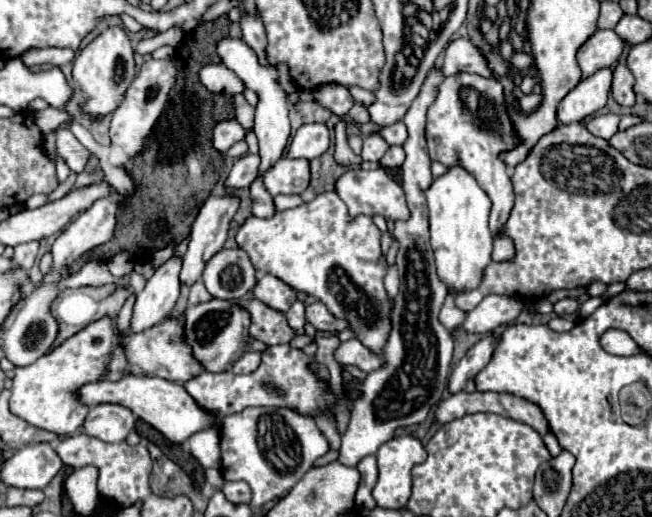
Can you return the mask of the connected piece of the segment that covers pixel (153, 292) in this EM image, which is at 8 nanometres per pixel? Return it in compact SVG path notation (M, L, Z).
M171 257L167 263L157 267L155 275L147 279L145 289L135 295L131 317L133 333L151 329L171 313L181 291L179 271L181 271L181 259Z

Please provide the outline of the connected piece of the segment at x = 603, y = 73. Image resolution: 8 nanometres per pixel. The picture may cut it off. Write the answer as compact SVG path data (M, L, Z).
M601 69L589 79L583 79L557 105L557 121L569 125L597 113L607 103L609 89L611 89L611 69Z

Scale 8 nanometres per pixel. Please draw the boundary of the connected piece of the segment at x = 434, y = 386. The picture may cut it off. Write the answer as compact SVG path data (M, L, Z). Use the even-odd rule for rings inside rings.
M431 67L419 95L415 97L411 109L403 117L409 137L403 143L405 149L405 163L401 165L401 187L405 191L407 207L411 211L407 221L395 221L393 235L399 241L397 253L397 267L401 275L399 293L395 297L395 307L391 311L391 335L389 343L385 345L385 363L371 371L363 381L355 381L353 391L359 395L353 399L353 411L349 429L341 439L341 449L337 461L347 467L357 467L357 463L367 457L375 455L377 449L387 443L393 433L401 427L419 425L427 419L429 411L439 405L443 399L443 391L447 385L447 375L453 357L453 341L449 331L439 323L437 315L445 301L447 289L437 279L435 263L433 263L433 249L429 245L429 209L425 203L425 191L429 189L431 177L431 159L425 151L425 123L427 123L427 109L437 97L437 89L443 81L439 69Z

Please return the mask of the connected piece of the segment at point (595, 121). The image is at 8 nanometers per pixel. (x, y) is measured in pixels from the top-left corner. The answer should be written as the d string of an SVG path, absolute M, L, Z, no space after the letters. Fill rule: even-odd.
M605 113L605 115L595 115L591 121L587 121L587 129L601 137L601 139L611 139L617 133L617 125L619 125L619 115L615 113Z

